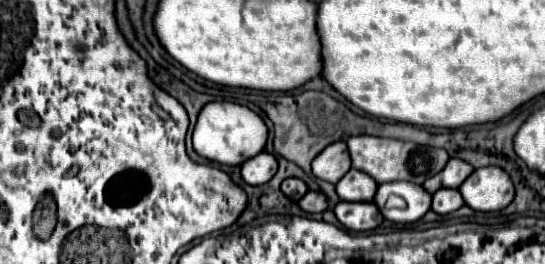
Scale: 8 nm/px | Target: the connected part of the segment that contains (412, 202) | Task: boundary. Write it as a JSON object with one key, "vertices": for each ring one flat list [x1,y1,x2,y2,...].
{"vertices":[[394,181,381,184,377,188,377,194,375,194,373,202,379,206,379,210,383,210,383,204,389,198,389,194,397,194,397,196,405,198,405,202,407,202,403,224,417,222,431,208,431,194,425,192,423,186,415,186,415,184,407,181]]}

